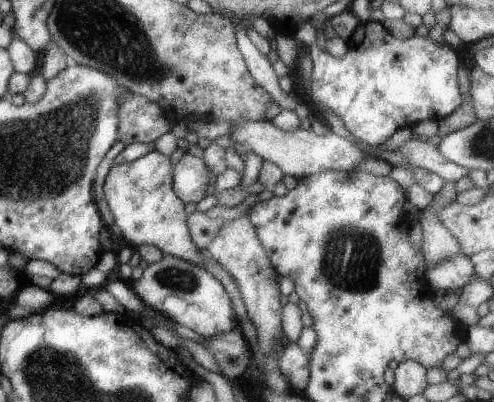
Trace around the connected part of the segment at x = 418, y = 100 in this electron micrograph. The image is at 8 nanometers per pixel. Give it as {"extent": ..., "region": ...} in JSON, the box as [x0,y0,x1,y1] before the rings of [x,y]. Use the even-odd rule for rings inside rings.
{"extent":[290,20,462,147],"region":[[[369,20],[360,22],[355,27],[353,34],[350,34],[350,39],[347,41],[347,54],[345,54],[343,58],[338,59],[319,49],[315,43],[315,30],[316,28],[311,25],[310,21],[301,21],[298,23],[298,27],[295,30],[290,31],[290,35],[295,37],[301,46],[305,46],[308,51],[308,56],[312,62],[311,88],[304,88],[307,91],[307,94],[310,95],[310,99],[313,102],[313,109],[315,110],[317,117],[320,117],[321,119],[323,118],[320,108],[326,108],[332,111],[339,116],[345,128],[352,134],[352,136],[357,138],[357,140],[377,147],[379,144],[383,144],[386,140],[388,140],[398,128],[411,128],[415,123],[427,119],[438,121],[440,118],[450,115],[451,111],[454,111],[462,103],[462,96],[459,94],[459,89],[457,89],[457,70],[459,70],[460,64],[457,62],[457,56],[455,55],[453,47],[448,44],[441,43],[437,46],[437,44],[433,44],[433,42],[431,42],[428,36],[420,37],[417,35],[413,35],[405,40],[399,40],[389,33],[381,23]]]}

